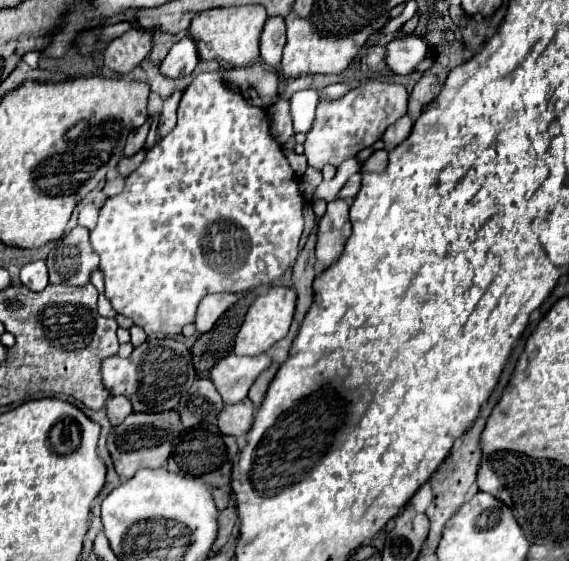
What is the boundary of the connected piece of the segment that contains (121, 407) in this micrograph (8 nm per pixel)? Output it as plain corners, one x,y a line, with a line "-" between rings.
110,397
106,403
106,415
110,423
116,427
132,413
132,403
126,397

